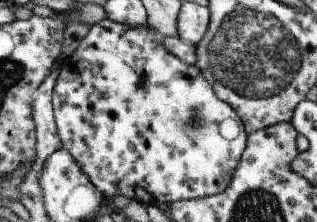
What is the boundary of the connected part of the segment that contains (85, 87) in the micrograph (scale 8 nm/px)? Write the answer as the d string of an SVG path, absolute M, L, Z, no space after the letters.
M108 18L94 24L77 51L61 59L52 98L59 139L96 189L108 197L130 195L147 206L224 192L247 144L245 125L235 109L216 97L195 65L180 61L161 41L149 27L134 28Z

